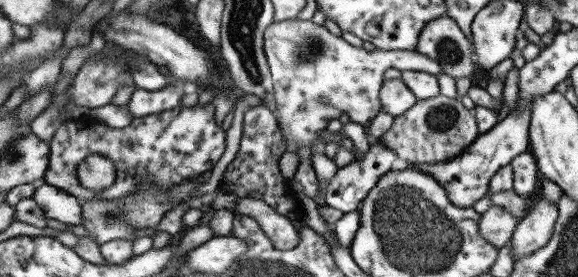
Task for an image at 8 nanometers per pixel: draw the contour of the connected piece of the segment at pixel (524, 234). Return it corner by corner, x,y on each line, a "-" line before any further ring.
543,196
532,201
526,215
518,221
510,240
510,253
514,260
524,257
544,246
554,230
557,205

